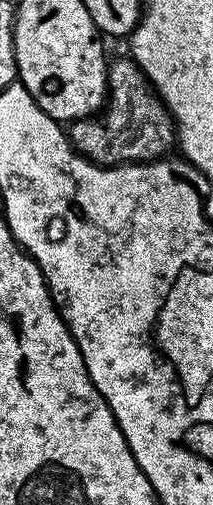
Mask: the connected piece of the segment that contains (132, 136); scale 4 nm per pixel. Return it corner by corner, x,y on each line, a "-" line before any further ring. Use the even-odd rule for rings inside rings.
130,57
112,58
107,68
105,106
88,118
74,120
69,127
69,138
71,146
94,163
105,167
117,167
121,163
149,163
152,159
164,158
170,152
167,150
176,146
177,128
171,118
171,112
145,78
139,64

